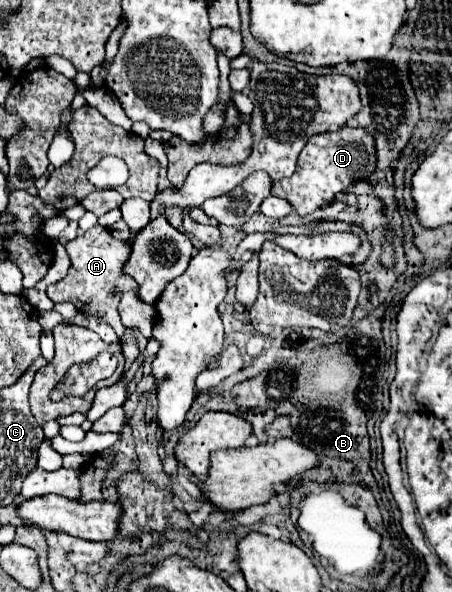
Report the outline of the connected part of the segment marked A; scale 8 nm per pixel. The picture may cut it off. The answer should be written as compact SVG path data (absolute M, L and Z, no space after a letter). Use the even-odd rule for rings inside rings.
M101 225L91 227L89 231L85 231L85 235L75 237L65 247L67 247L67 253L71 255L69 273L59 283L53 283L47 287L47 297L55 303L71 301L79 313L87 313L87 315L105 319L115 329L117 337L123 337L125 327L117 313L117 305L125 291L137 291L137 283L131 277L121 273L121 269L127 263L127 257L131 253L131 247L125 241L111 237L109 229L105 229Z

